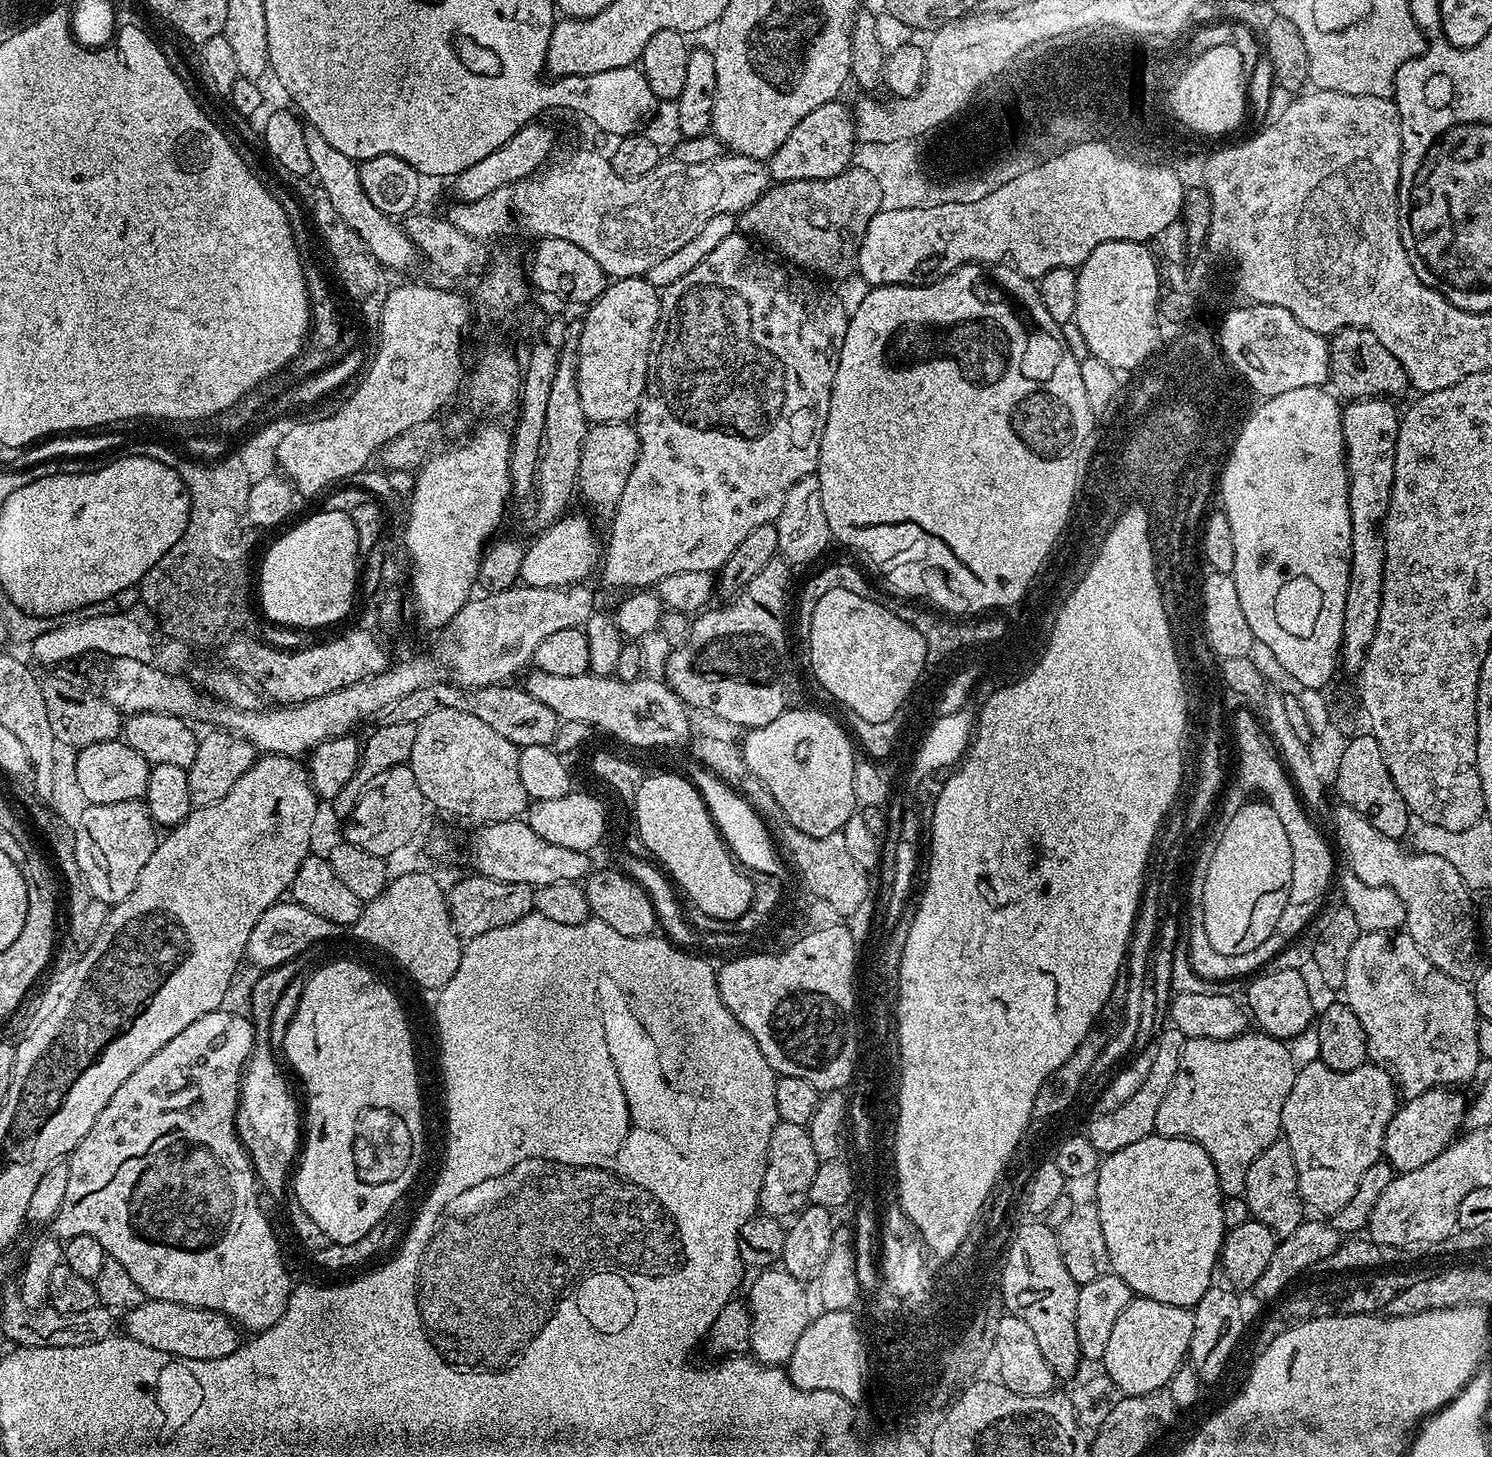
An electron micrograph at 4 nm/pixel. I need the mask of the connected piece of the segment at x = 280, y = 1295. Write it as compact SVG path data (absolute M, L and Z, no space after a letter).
M217 1010L210 1014L202 1014L198 1022L190 1022L182 1034L170 1038L158 1054L146 1058L118 1090L114 1090L114 1098L106 1102L106 1110L98 1114L98 1122L90 1126L90 1134L78 1142L71 1156L67 1157L70 1183L66 1185L66 1198L62 1201L62 1210L53 1218L50 1228L57 1237L67 1238L77 1232L90 1234L90 1238L98 1238L104 1251L111 1259L122 1262L122 1267L129 1272L130 1278L142 1286L145 1297L149 1300L165 1300L178 1302L182 1306L194 1306L202 1310L221 1312L231 1318L232 1323L249 1333L263 1332L274 1326L288 1305L288 1296L294 1287L294 1280L288 1277L284 1269L284 1256L280 1253L280 1244L272 1233L272 1224L264 1217L260 1209L260 1196L256 1173L252 1170L252 1162L248 1158L240 1137L236 1135L236 1107L240 1101L240 1077L246 1071L248 1057L252 1055L252 1046L256 1042L256 1033L252 1030L251 1019L247 1015L239 1016L236 1012Z

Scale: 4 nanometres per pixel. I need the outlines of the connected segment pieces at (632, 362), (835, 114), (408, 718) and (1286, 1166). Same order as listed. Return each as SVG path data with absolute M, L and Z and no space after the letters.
M622 276L613 279L606 289L593 304L587 305L588 314L582 318L579 348L577 350L577 388L581 395L582 409L585 411L585 418L592 424L622 424L631 421L640 409L640 400L644 397L644 387L648 381L648 360L652 356L652 339L658 326L660 317L661 293L644 276Z
M837 98L818 106L794 130L790 130L786 142L774 150L766 163L768 174L776 182L794 182L795 180L825 180L842 174L854 160L858 148L856 139L856 122L851 107L843 104L843 99Z
M455 682L422 686L422 690L406 694L406 698L396 704L394 716L397 721L417 725L426 718L426 714L434 714L434 710L466 710L466 714L482 718L482 722L486 722L486 726L491 726L497 734L502 734L502 738L510 738L510 742L514 742L519 749L539 744L551 745L562 723L560 717L554 714L554 710L550 710L550 706L545 706L538 702L538 698L525 692L523 687L508 687L512 686L502 683L481 688L461 688Z
M1277 1138L1270 1146L1266 1146L1266 1150L1262 1150L1262 1154L1258 1154L1258 1158L1254 1158L1254 1162L1250 1162L1242 1195L1249 1217L1270 1226L1277 1237L1294 1234L1294 1230L1298 1230L1298 1226L1304 1223L1306 1205L1300 1196L1300 1183L1288 1140Z

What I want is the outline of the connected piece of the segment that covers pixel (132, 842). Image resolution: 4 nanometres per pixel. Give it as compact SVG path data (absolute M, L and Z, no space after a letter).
M144 800L130 802L110 802L109 804L88 804L74 820L76 834L75 871L86 880L87 895L93 900L101 900L109 906L122 902L138 886L138 878L142 874L146 862L150 862L150 854L154 854L158 843L158 825L153 820L147 803Z

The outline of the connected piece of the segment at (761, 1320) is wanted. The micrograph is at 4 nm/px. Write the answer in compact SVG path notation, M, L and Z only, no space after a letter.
M773 1266L761 1271L760 1276L752 1284L746 1295L746 1303L752 1314L752 1346L751 1355L762 1364L773 1366L787 1365L794 1354L794 1346L798 1346L798 1338L802 1338L802 1330L806 1330L810 1319L808 1312L808 1292L805 1281L794 1278L790 1273Z

